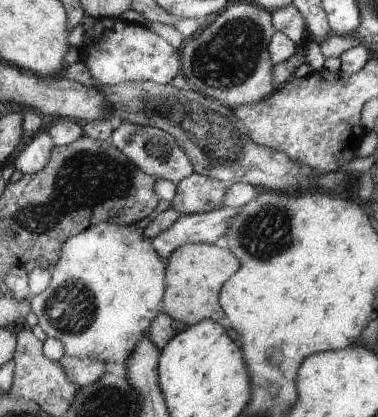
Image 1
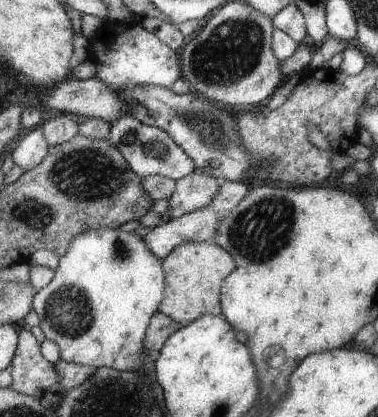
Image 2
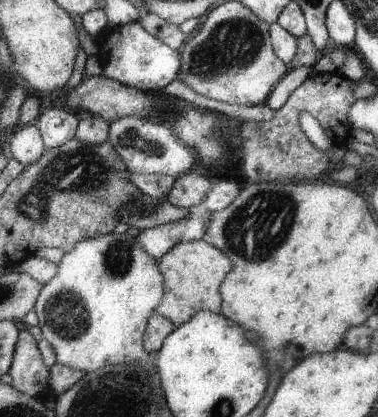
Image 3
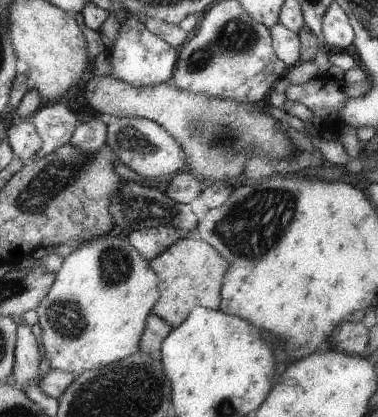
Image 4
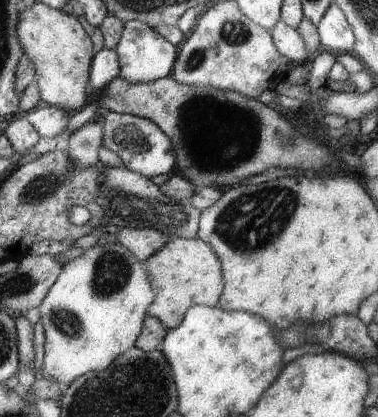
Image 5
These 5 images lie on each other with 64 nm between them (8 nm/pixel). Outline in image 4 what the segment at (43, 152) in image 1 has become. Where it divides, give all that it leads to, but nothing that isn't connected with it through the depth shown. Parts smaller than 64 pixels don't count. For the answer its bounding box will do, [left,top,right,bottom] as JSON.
[5,118,43,164]

